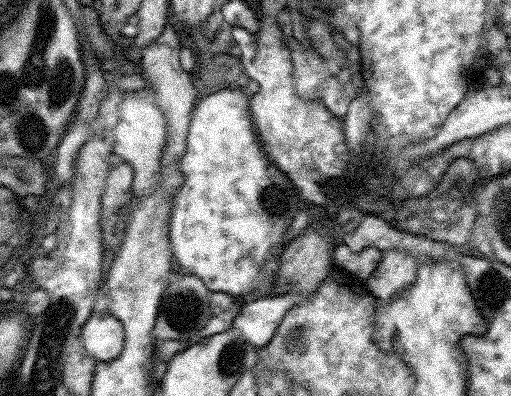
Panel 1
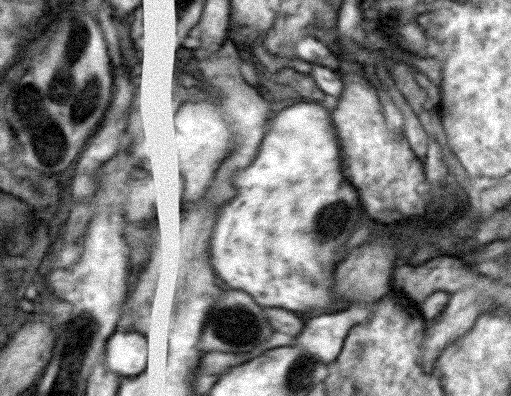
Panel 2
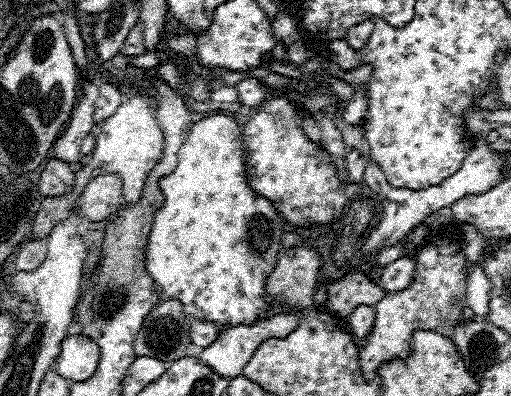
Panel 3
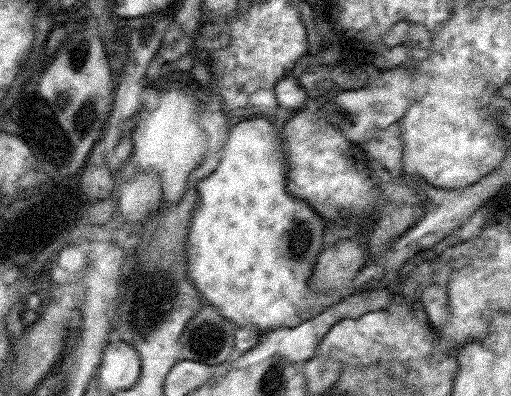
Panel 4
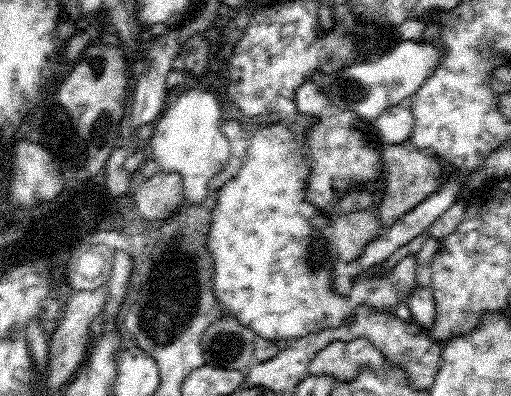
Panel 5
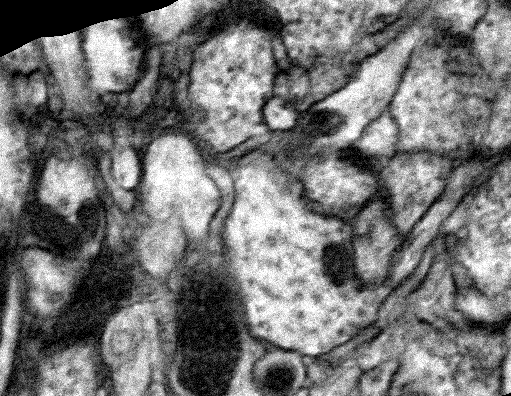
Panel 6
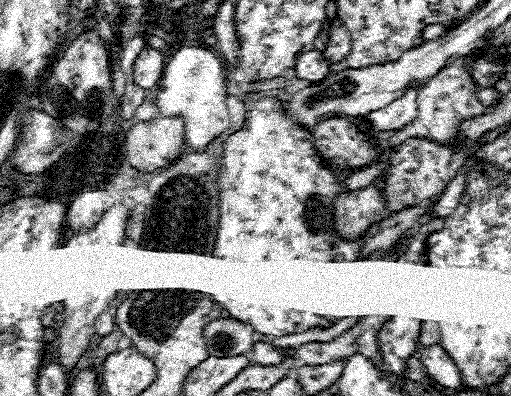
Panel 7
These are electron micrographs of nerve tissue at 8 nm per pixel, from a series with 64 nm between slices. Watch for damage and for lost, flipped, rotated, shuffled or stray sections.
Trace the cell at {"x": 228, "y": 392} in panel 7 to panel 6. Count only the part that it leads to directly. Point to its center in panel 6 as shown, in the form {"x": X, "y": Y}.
{"x": 333, "y": 395}

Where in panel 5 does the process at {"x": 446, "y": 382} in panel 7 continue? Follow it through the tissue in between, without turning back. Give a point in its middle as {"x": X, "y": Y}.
{"x": 422, "y": 305}

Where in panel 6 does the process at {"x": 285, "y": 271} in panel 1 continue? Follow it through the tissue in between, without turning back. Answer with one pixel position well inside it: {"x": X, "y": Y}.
{"x": 372, "y": 253}

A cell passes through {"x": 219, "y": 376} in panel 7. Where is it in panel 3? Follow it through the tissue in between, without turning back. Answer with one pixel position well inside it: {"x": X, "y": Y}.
{"x": 144, "y": 370}

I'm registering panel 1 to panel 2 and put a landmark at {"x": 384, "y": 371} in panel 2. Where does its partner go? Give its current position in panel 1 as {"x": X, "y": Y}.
{"x": 328, "y": 352}

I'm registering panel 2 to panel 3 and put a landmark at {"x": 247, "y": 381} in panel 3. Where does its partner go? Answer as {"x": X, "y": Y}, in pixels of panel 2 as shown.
{"x": 341, "y": 368}

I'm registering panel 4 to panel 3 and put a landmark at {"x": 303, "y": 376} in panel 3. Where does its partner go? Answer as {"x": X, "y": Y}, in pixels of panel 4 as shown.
{"x": 376, "y": 357}

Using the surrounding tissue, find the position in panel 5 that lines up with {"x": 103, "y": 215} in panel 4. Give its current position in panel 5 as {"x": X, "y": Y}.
{"x": 121, "y": 221}

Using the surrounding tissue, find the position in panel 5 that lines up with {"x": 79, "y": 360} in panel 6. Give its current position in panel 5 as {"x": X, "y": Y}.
{"x": 43, "y": 266}

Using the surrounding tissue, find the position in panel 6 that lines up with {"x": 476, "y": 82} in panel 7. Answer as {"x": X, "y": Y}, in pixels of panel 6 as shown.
{"x": 441, "y": 71}

